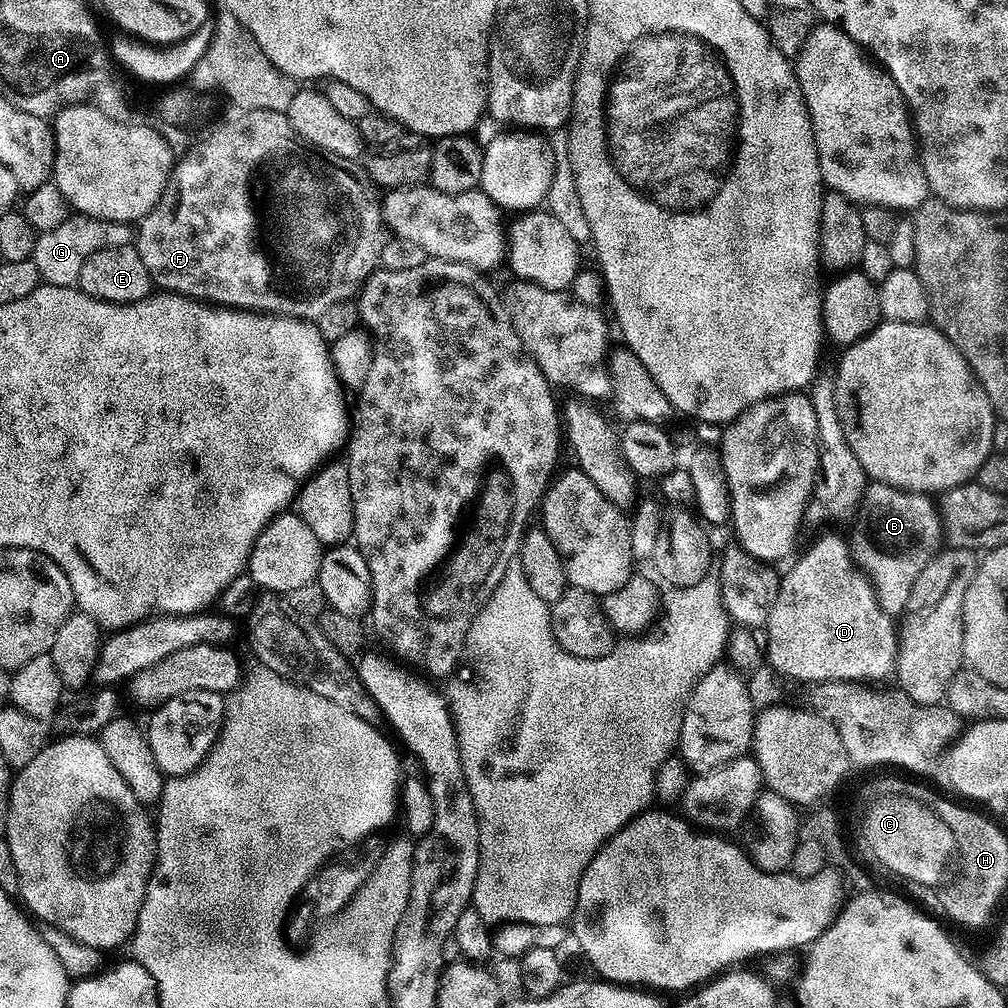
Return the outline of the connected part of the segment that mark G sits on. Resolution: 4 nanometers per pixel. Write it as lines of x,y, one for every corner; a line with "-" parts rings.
72,214
66,222
62,222
62,226
37,235
31,259
34,266
38,266
38,274
43,283
66,289
73,287
79,281
82,265
86,263
86,258
90,258
90,254
98,254
98,250
106,250
114,246
126,246
132,244
133,240
133,229
127,224

